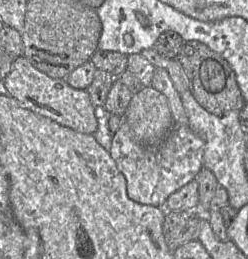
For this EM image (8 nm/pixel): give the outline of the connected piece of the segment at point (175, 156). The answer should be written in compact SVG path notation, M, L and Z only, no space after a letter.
M122 121L113 135L110 155L125 176L131 200L165 208L167 198L195 179L203 168L204 145L204 140L189 125L175 125L159 147L146 148L135 140L129 125Z

